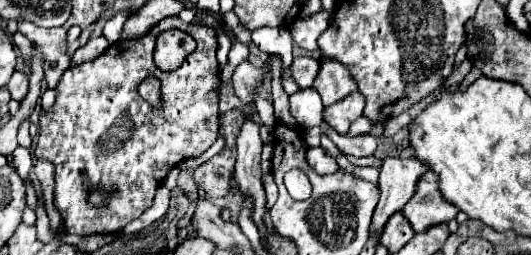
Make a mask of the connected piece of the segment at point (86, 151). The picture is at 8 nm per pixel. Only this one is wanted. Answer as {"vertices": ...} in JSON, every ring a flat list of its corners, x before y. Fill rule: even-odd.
{"vertices":[[170,16,160,20,146,36,134,40,118,40,112,44,102,56,82,62,78,66,70,66,56,84,56,100,50,110,40,110,40,138,34,150,36,158,52,162,56,168,54,174,54,206,62,214,66,222,66,232,88,236,88,234,108,234,124,228,132,220,136,220,150,202,154,200,154,190,162,186,168,172,180,164,184,158,200,156,208,150,218,138,218,84,220,78,216,66,216,32,206,26,186,24,178,16],[170,30,182,30,190,34,198,48,186,58,186,62,174,72,162,72,154,64,154,44,156,38],[156,76,162,84,160,96,162,106,154,108,138,94,138,84,148,78],[98,188,106,194,102,206,92,204,90,192]]}

